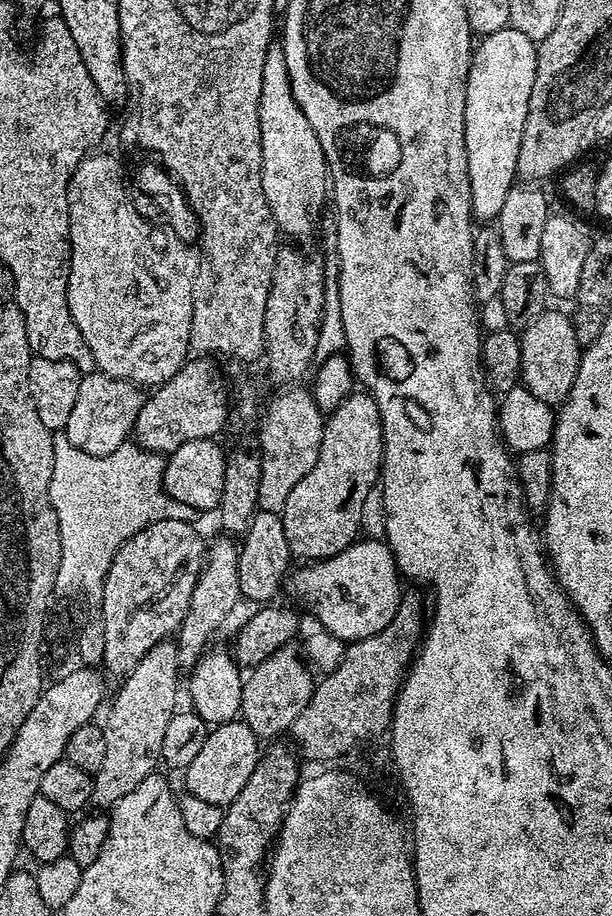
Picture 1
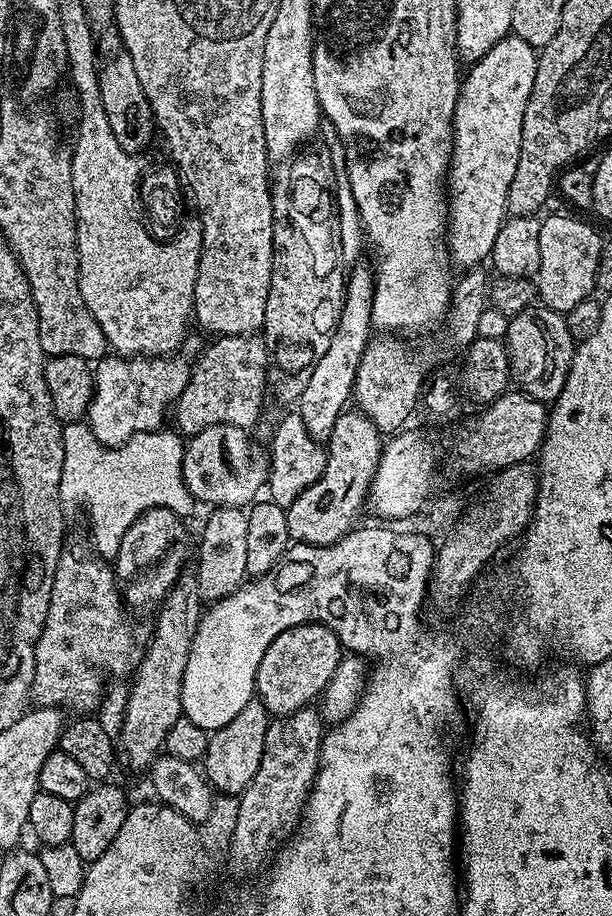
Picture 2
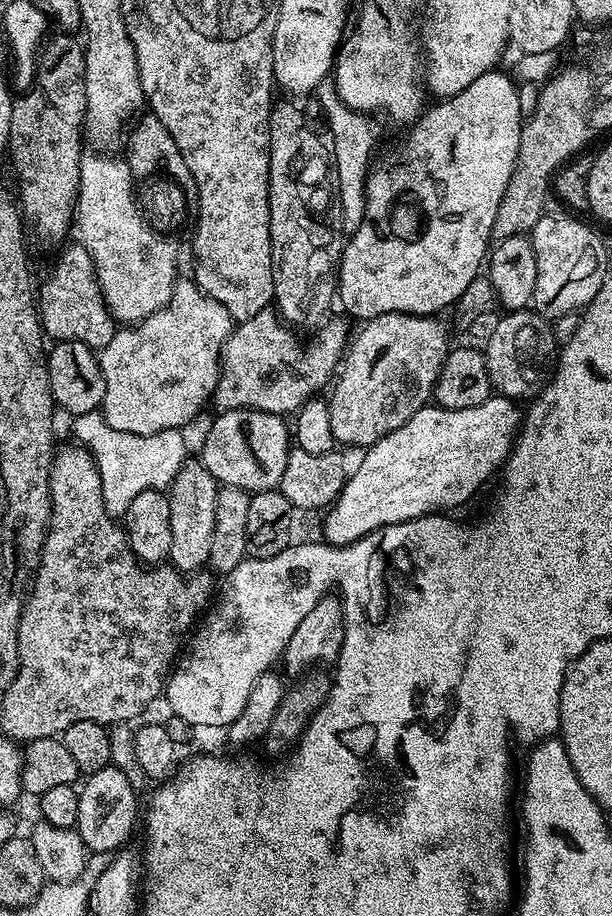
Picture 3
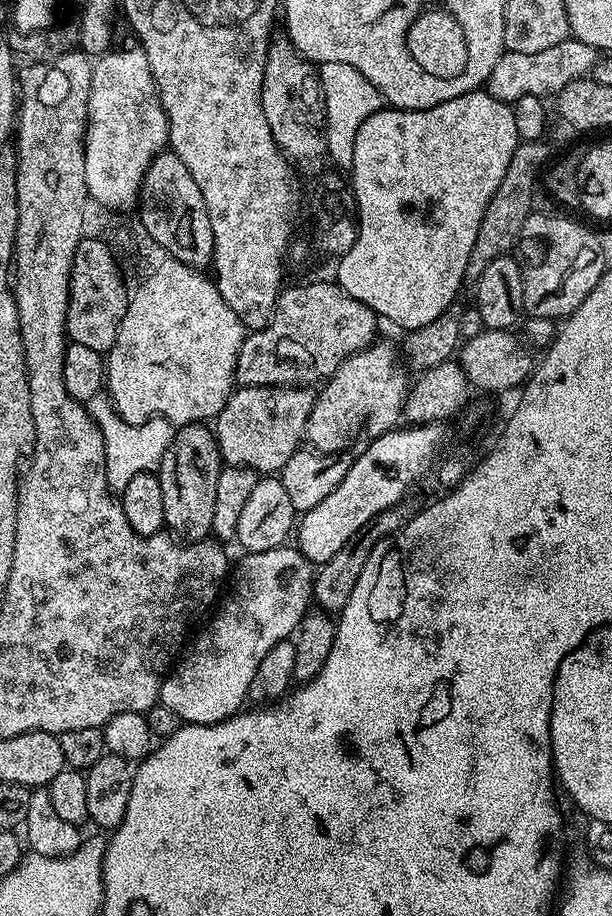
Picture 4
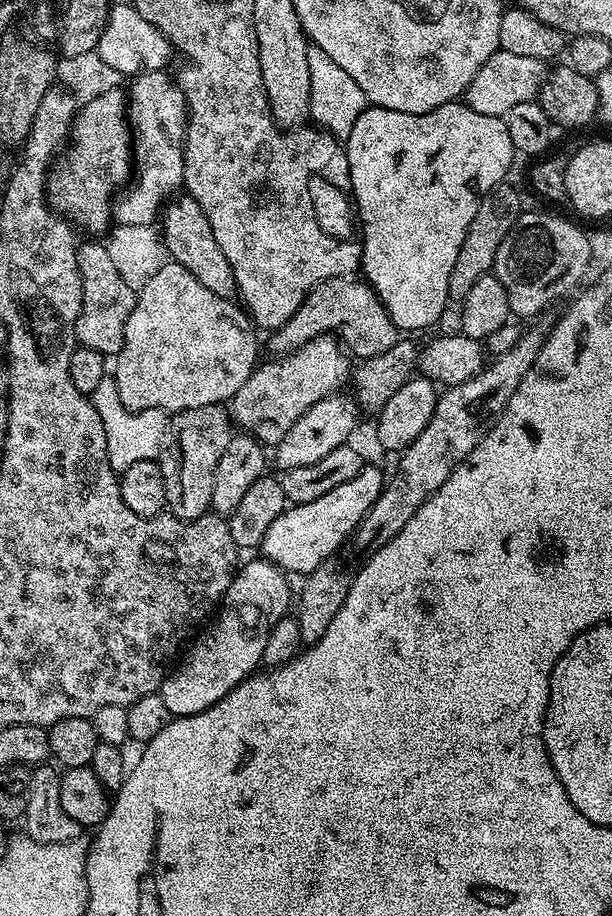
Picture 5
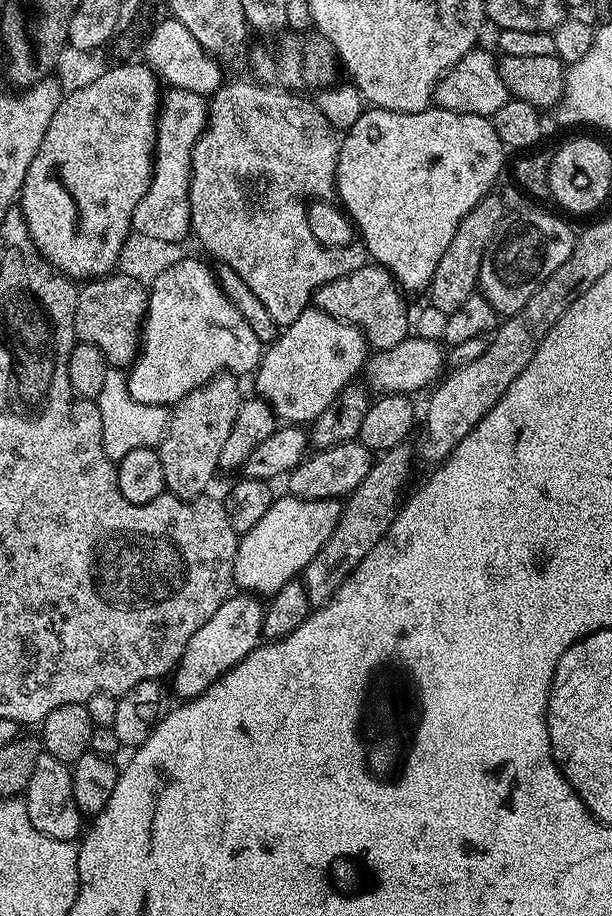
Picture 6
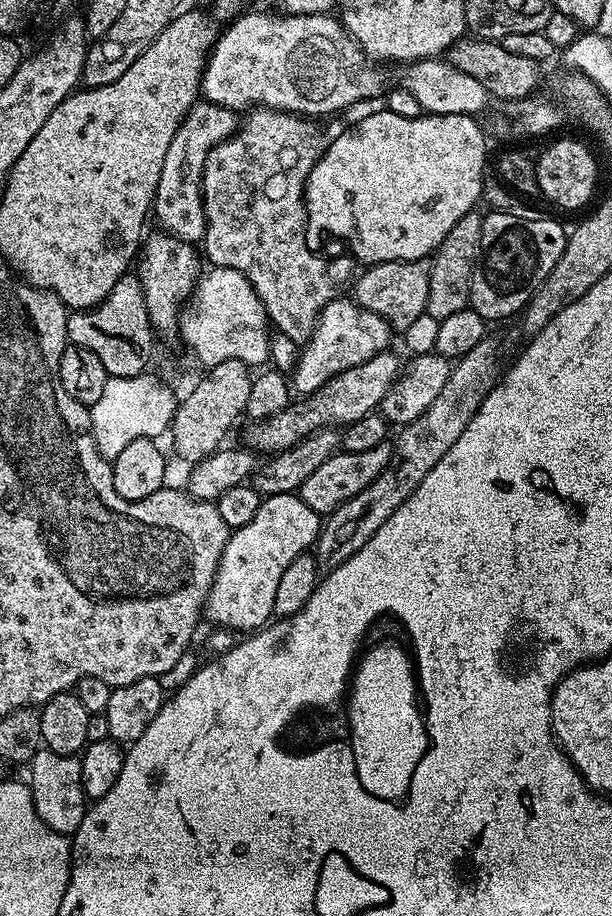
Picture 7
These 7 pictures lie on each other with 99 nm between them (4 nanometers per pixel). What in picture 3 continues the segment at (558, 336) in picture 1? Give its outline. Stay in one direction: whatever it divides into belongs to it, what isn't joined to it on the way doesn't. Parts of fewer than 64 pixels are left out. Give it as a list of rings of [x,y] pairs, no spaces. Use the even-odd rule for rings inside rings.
[[[535,310],[501,315],[494,335],[482,348],[486,374],[492,383],[493,393],[517,402],[528,402],[540,395],[541,390],[551,380],[558,363],[558,345],[552,327],[553,325]]]

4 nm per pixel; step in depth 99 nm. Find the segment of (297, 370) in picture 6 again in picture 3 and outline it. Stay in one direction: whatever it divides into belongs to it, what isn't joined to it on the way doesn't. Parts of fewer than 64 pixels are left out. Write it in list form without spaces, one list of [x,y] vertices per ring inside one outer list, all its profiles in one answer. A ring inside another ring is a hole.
[[[235,408],[220,412],[208,428],[198,459],[210,470],[217,485],[241,488],[255,494],[279,489],[282,470],[290,451],[290,424],[284,416],[275,416],[253,408]]]

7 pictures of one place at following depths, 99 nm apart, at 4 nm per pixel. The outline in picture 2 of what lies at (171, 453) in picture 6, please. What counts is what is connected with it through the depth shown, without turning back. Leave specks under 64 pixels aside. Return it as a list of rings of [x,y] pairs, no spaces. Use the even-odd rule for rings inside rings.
[[[185,570],[180,573],[176,585],[164,595],[156,616],[156,629],[151,629],[144,657],[131,677],[132,689],[124,704],[124,721],[118,732],[118,756],[132,768],[147,769],[161,753],[170,726],[182,718],[182,678],[186,670],[186,658],[190,658],[190,646],[202,615],[202,601],[196,582],[196,573]]]

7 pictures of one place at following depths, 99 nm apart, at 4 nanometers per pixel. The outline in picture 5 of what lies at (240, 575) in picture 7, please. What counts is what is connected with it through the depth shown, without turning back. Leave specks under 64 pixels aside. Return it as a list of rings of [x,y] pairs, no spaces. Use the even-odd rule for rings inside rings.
[[[364,466],[357,476],[350,478],[350,482],[334,486],[334,490],[322,494],[322,498],[285,508],[282,514],[278,514],[278,518],[274,518],[270,530],[266,530],[266,538],[258,549],[259,555],[288,574],[307,574],[318,566],[329,563],[333,559],[332,555],[343,544],[345,547],[349,543],[352,533],[360,525],[370,506],[378,502],[385,486],[386,476],[376,468]]]

